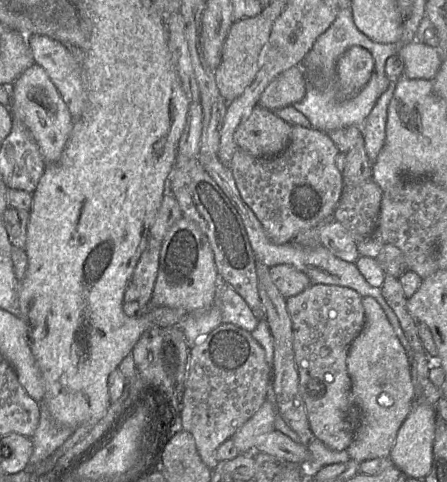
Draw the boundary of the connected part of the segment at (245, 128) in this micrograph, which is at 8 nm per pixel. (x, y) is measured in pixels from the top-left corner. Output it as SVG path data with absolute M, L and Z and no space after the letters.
M256 105L237 127L234 140L239 148L257 157L281 154L291 139L291 125L273 111Z

